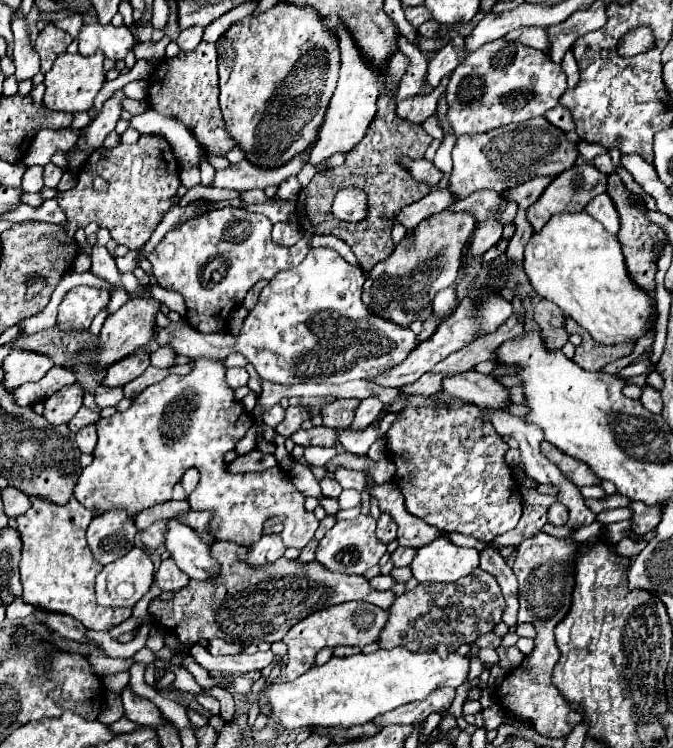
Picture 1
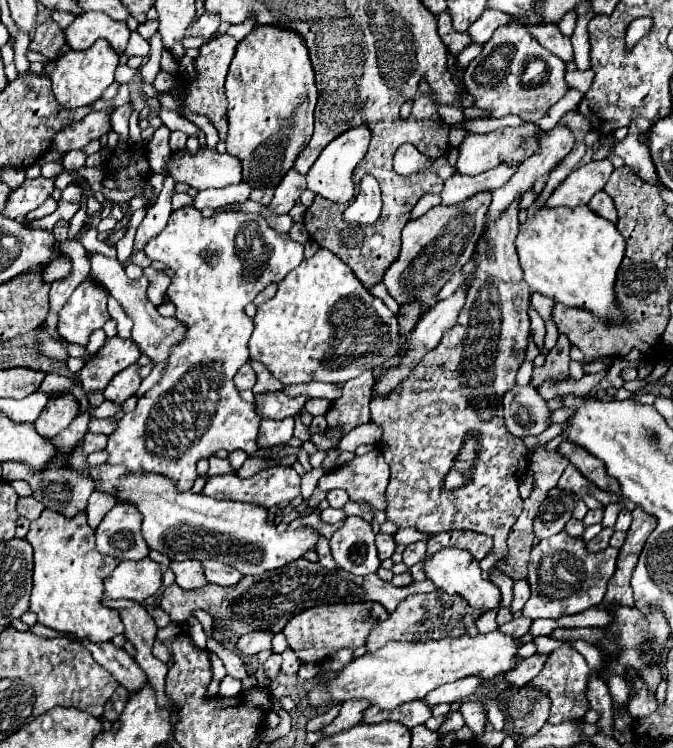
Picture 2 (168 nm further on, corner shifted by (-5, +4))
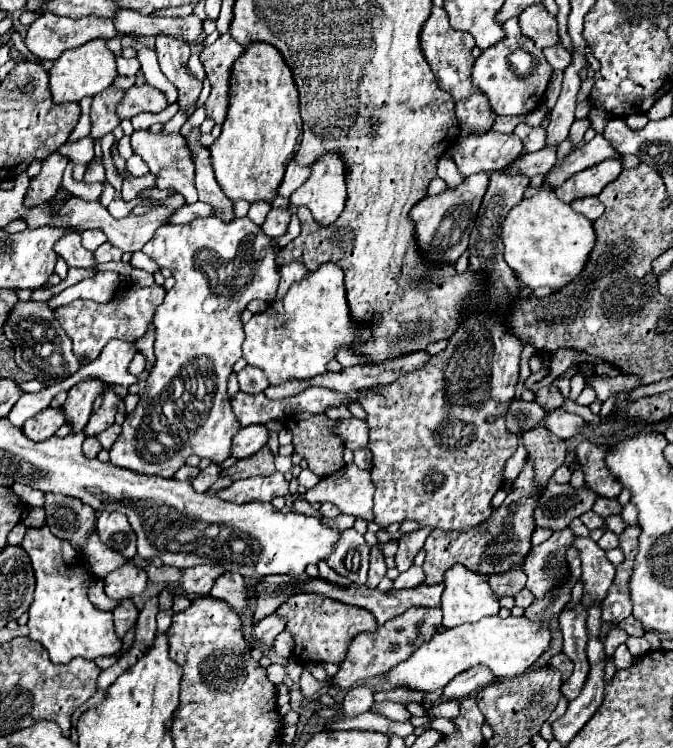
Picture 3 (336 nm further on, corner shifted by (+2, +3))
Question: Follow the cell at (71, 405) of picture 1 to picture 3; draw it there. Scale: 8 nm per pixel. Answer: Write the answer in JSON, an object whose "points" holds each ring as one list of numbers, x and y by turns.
{"points":[[47,408,45,412,39,412,35,418,29,418,21,430,29,440,43,442,43,440,51,438,63,422,65,422,65,418,59,408]]}

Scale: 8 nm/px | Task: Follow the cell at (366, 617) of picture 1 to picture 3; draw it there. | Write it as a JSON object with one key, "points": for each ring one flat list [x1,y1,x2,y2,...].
{"points":[[297,594,285,600,277,610,279,616,287,618,287,630,295,638,295,660,307,662,333,662,341,664,345,660,347,648,355,634,359,632,373,632,377,630,377,622,371,612,357,606,347,606,339,600,317,596,317,594]]}

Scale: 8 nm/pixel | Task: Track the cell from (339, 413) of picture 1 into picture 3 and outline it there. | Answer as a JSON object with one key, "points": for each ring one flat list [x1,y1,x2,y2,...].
{"points":[[341,420,339,428,335,428,335,434,343,440,345,448,349,450,359,450,367,446,367,424,363,420]]}

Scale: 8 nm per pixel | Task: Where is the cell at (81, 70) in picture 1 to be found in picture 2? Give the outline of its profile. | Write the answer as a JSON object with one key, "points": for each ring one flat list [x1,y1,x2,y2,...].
{"points":[[98,39,90,49,86,51,68,51,64,53,54,69,50,71,52,91,56,95,56,101,66,109,78,109,82,105,92,105,102,97,106,87,114,81,114,69,118,67,118,53,112,51,110,43,104,39]]}

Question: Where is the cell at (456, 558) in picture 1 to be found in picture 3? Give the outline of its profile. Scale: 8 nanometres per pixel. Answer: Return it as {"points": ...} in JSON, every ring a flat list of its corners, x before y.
{"points":[[457,564,445,574,441,610,443,628,455,628,461,622,477,622,483,616,499,614,499,598,489,588,485,576]]}

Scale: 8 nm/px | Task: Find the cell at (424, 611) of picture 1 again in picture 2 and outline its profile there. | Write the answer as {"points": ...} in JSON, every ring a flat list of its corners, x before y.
{"points":[[432,591,428,595,408,595,404,603,396,607,390,617,376,625,366,641,368,651,376,651,384,647,388,641,428,641,428,639,454,639,468,633,468,627,476,627,476,621,484,615,484,611,476,611,468,607,460,599,460,595,444,595,444,591]]}

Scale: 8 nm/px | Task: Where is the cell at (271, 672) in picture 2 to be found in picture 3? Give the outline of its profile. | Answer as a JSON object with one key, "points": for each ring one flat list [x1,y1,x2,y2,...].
{"points":[[271,664,269,668,267,668,267,678,275,684,275,686,279,686,279,684,283,684,285,682,285,668,281,666,281,664]]}

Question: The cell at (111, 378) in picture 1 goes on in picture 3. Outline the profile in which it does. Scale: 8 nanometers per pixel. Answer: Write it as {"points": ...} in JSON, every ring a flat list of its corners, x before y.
{"points":[[111,390,105,392,105,398,103,398,101,408,91,414,89,424,85,426,85,436,87,436,87,438,97,436,99,432,107,430,107,428,113,424,115,414,117,414,117,404,119,404,119,400,121,400,121,398,119,398,115,392,111,392]]}

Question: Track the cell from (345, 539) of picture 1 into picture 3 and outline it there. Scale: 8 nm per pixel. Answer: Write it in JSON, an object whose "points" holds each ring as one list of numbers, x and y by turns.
{"points":[[353,528,343,530,341,540,337,542,327,564,337,574,349,578,353,584,365,584,369,570,369,552,371,548,359,532,355,532]]}

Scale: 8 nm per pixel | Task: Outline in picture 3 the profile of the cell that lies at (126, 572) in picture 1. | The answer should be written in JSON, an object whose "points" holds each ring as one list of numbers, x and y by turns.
{"points":[[127,562,121,568,113,570,105,576,105,594,113,600,133,598,147,588,147,574,145,570,137,568,135,564]]}

